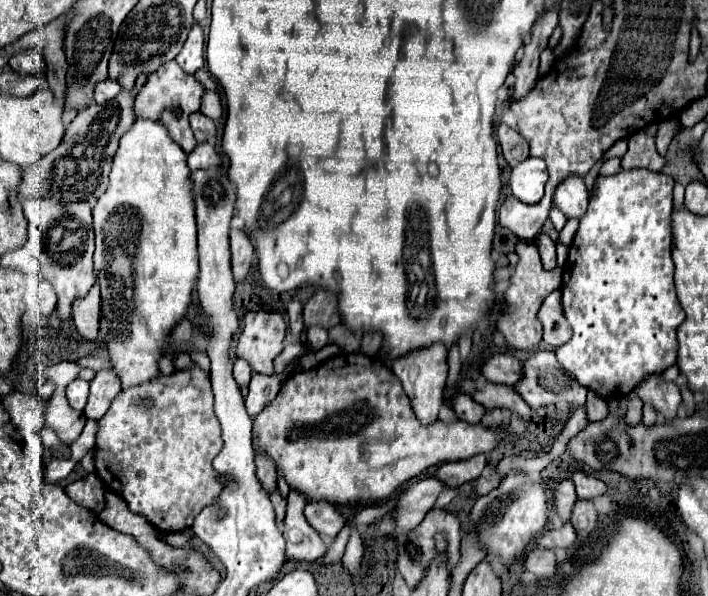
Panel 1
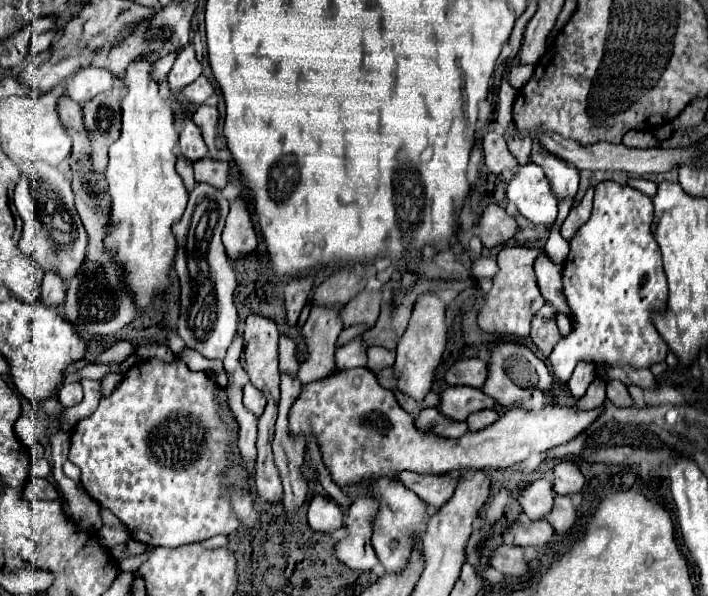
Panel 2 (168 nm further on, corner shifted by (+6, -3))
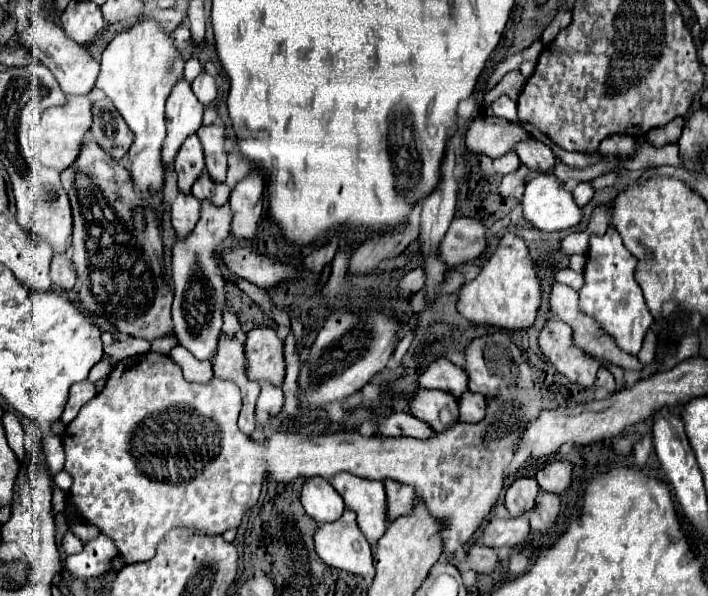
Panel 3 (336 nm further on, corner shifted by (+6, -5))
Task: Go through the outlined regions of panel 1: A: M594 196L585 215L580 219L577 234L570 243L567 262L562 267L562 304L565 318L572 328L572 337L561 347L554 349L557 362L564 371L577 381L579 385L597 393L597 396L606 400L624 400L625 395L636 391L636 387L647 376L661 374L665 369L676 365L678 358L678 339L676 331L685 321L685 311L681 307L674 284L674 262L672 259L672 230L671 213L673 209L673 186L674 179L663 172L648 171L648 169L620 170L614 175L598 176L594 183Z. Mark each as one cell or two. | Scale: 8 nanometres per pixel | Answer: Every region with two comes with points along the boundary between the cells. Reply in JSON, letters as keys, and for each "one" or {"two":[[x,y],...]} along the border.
{"A":"one"}

